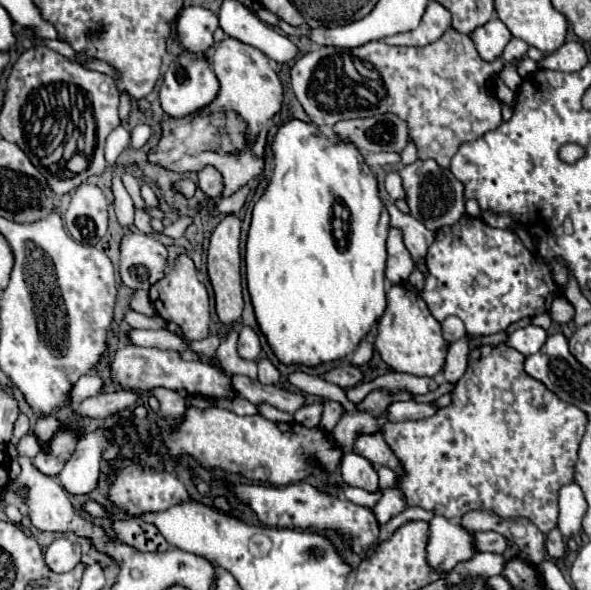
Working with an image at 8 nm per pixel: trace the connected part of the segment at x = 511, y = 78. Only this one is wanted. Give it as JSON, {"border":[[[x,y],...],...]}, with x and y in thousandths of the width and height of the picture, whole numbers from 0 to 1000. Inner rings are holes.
{"border":[[[882,98],[870,100],[856,107],[844,124],[844,131],[849,132],[848,136],[853,139],[853,142],[866,153],[875,153],[885,137],[885,134],[878,129],[873,114],[880,102]]]}

